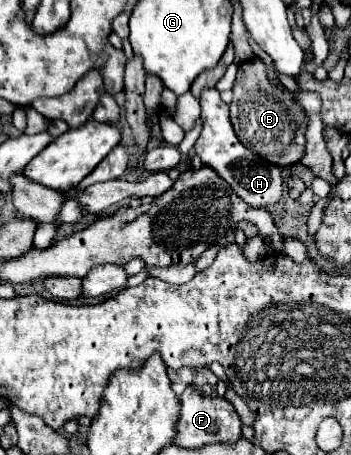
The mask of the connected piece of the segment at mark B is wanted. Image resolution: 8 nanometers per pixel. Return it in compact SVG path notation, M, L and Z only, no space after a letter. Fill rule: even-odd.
M257 56L239 66L237 80L233 84L233 102L229 108L237 138L251 152L259 154L263 160L273 162L279 168L291 166L303 158L303 130L307 128L307 114L295 102L293 92L289 92L285 86L273 84L267 78L267 70Z

